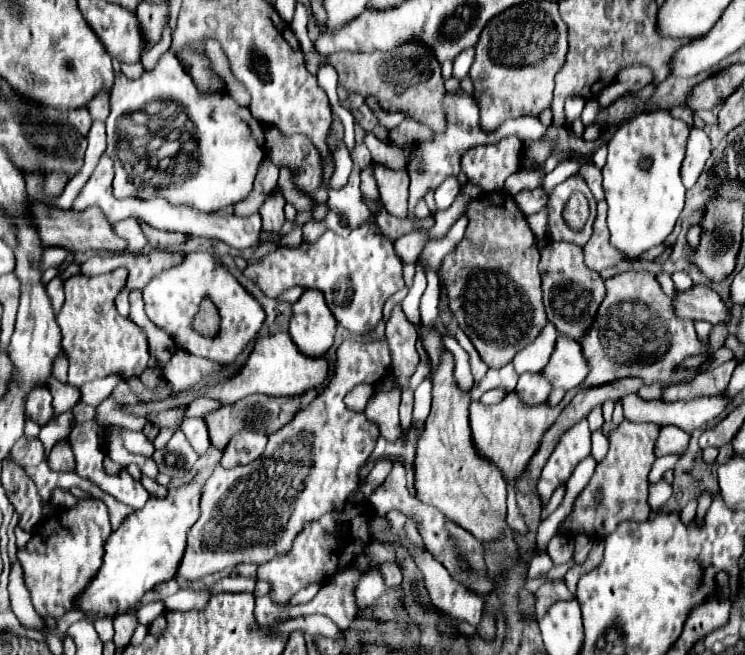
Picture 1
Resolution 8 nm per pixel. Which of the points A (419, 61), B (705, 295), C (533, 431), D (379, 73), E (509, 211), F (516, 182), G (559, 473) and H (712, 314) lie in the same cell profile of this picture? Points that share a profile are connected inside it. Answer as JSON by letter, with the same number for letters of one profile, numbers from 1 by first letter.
{"A":1,"B":2,"C":3,"D":1,"E":4,"F":5,"G":6,"H":2}

